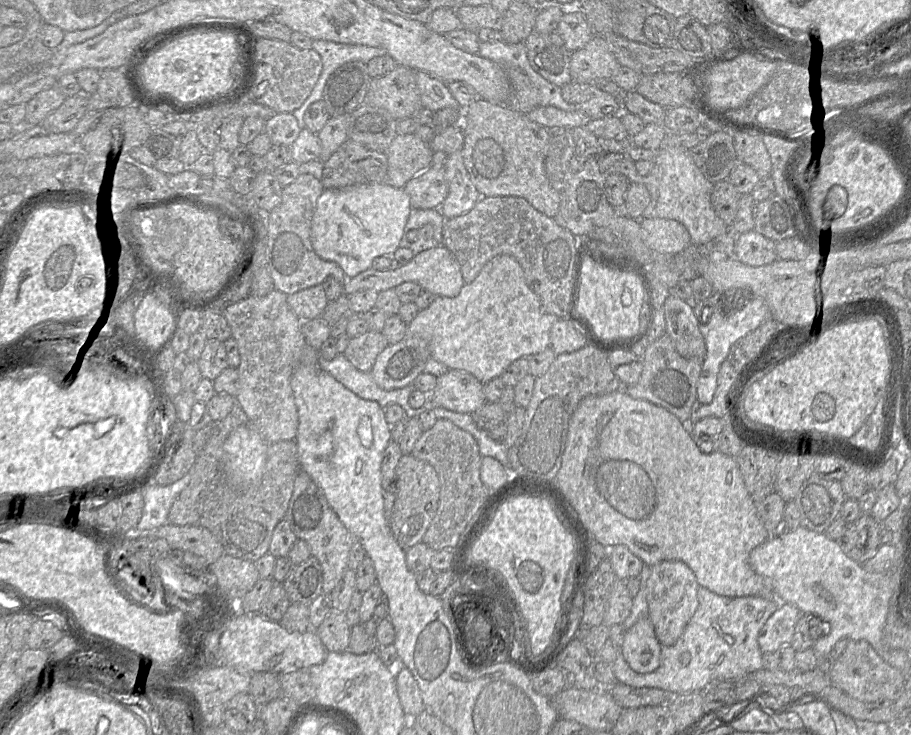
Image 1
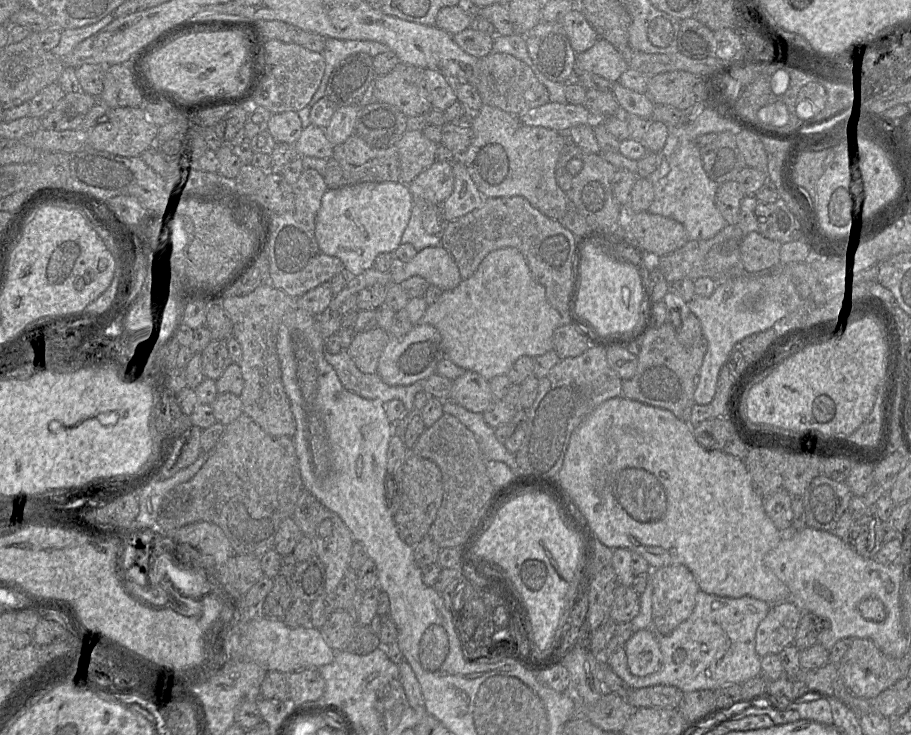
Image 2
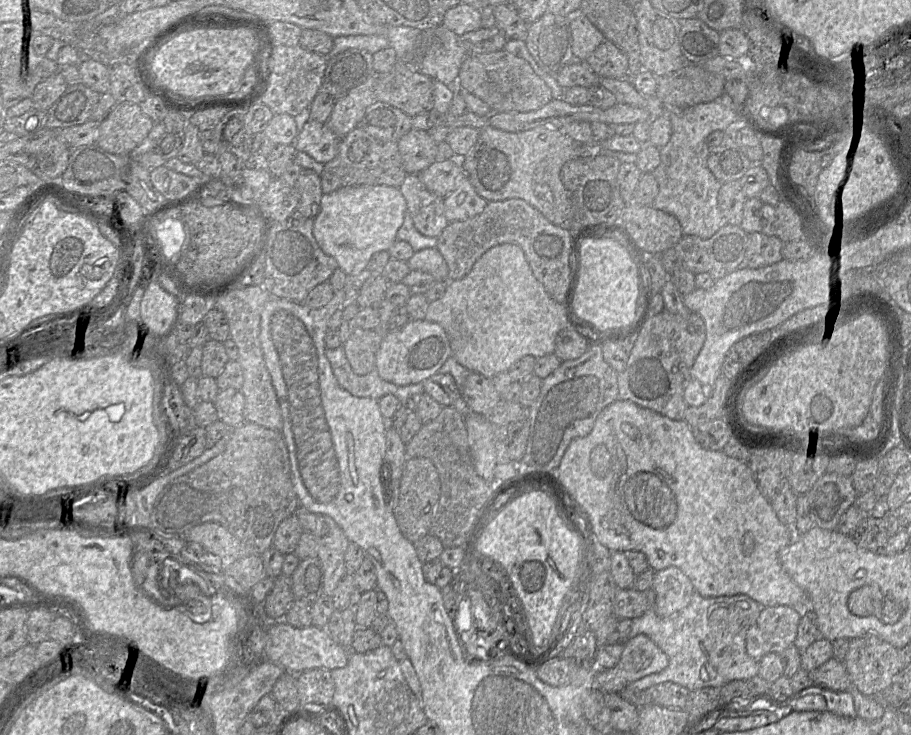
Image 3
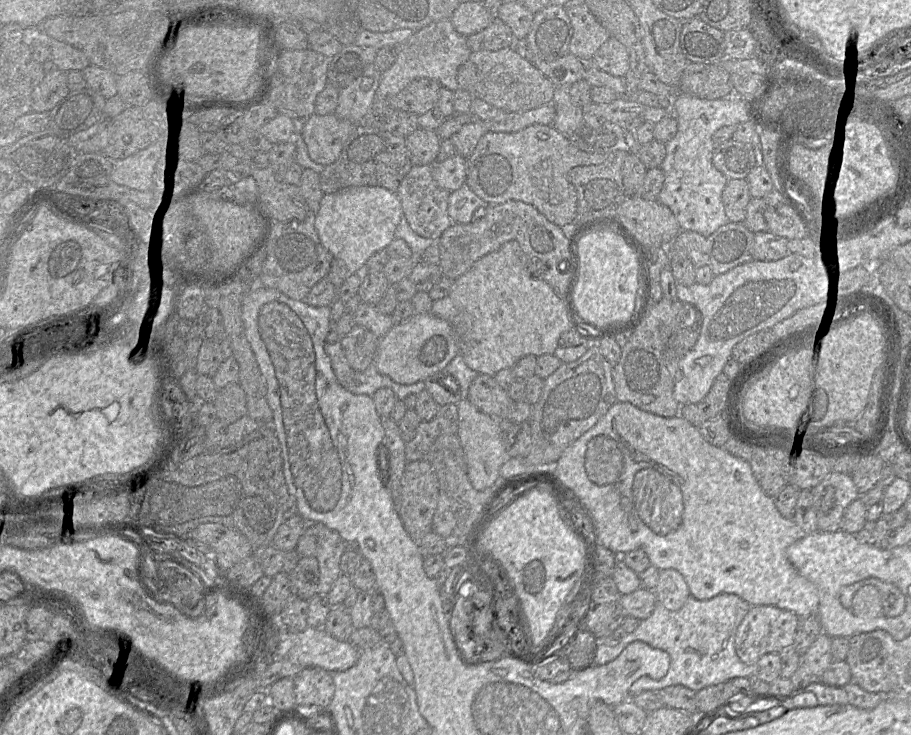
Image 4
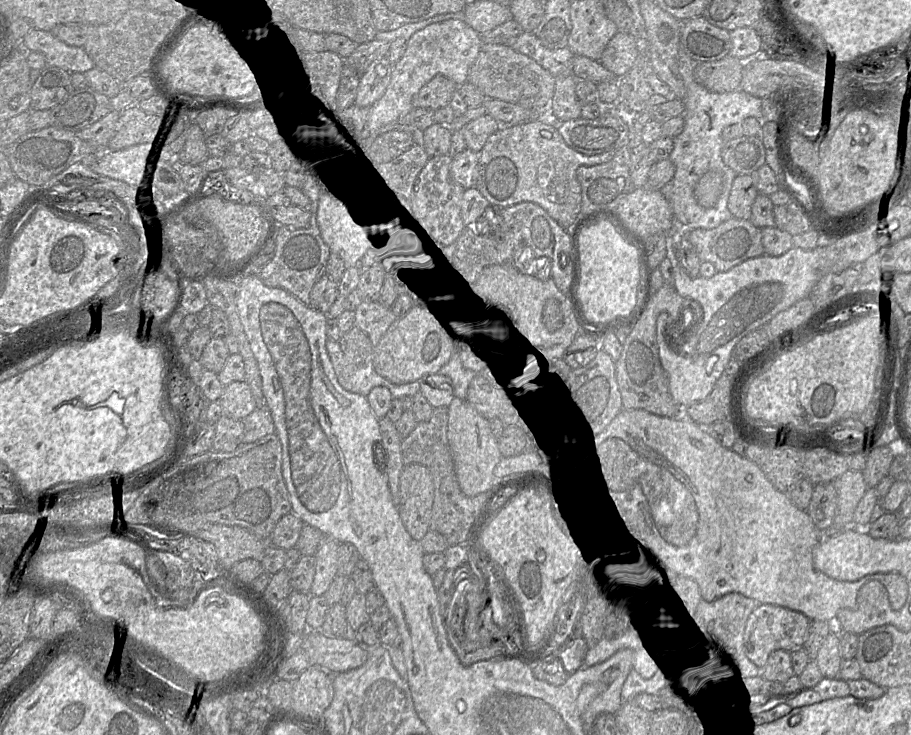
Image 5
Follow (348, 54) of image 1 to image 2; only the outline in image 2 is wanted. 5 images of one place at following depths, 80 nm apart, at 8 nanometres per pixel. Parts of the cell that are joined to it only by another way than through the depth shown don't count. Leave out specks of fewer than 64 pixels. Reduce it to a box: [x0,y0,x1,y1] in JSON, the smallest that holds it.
[297,38,389,128]

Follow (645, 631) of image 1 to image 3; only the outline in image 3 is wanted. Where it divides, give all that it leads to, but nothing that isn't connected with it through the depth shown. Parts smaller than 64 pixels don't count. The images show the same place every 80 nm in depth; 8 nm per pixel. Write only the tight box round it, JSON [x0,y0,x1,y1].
[593,634,669,693]

